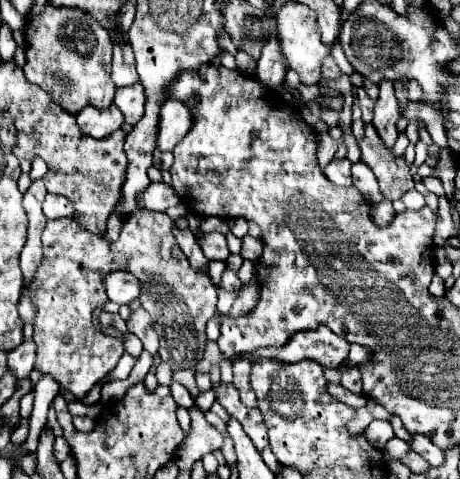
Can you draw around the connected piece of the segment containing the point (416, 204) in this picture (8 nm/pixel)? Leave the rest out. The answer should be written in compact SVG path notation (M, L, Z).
M416 189L404 193L404 195L402 195L402 201L404 201L404 205L406 205L410 211L420 211L420 209L424 207L424 195L418 193Z

